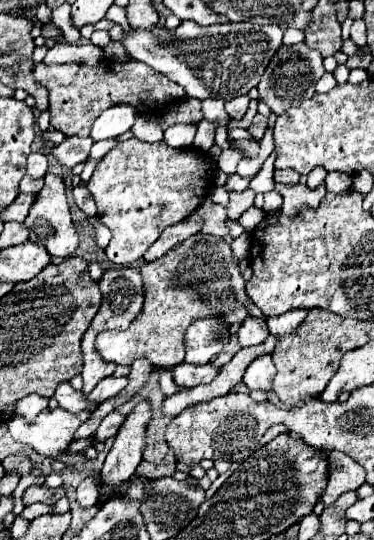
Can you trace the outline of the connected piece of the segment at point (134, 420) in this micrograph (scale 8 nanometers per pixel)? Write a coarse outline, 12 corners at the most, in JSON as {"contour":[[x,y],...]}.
{"contour":[[149,402],[125,418],[101,470],[99,498],[131,480],[145,448]]}

